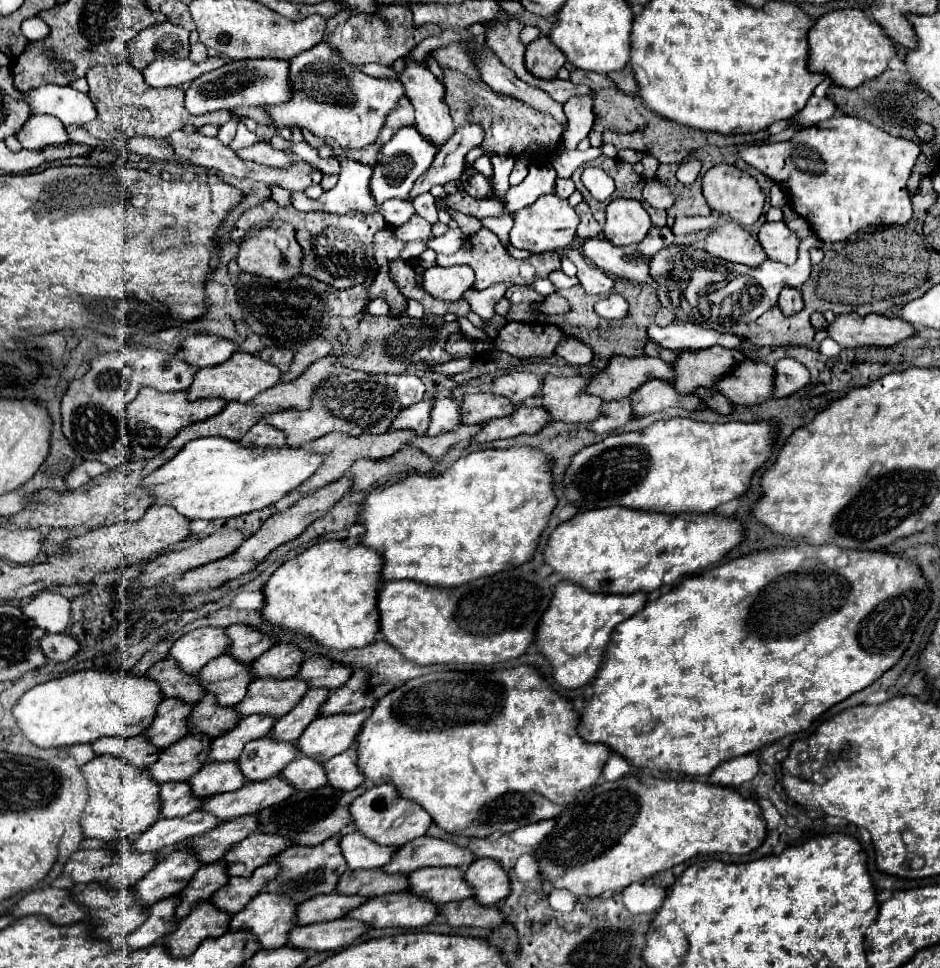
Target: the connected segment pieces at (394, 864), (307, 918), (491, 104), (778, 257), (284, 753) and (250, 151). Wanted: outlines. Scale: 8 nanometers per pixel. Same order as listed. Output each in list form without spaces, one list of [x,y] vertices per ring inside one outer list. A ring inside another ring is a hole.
[[[420,836],[416,842],[410,842],[408,846],[402,846],[396,850],[392,860],[382,866],[388,874],[410,874],[418,868],[426,866],[460,866],[466,868],[472,864],[472,852],[458,848],[454,844],[448,844],[440,838]]]
[[[338,892],[312,898],[308,902],[302,902],[296,908],[296,924],[306,926],[306,924],[318,924],[318,922],[330,922],[336,918],[346,916],[352,908],[360,906],[366,902],[366,898],[360,896],[344,896]]]
[[[444,70],[444,86],[446,104],[450,106],[456,128],[460,128],[468,118],[480,122],[486,128],[482,146],[488,146],[488,150],[496,150],[496,154],[518,156],[530,146],[532,140],[544,142],[542,148],[536,150],[536,154],[540,154],[544,150],[552,150],[552,144],[560,138],[562,126],[554,118],[548,118],[548,114],[540,114],[538,110],[524,106],[524,102],[516,102],[514,98],[504,98],[502,94],[488,90],[488,84],[484,82],[472,82],[470,78],[464,78],[464,74],[452,74],[452,70]]]
[[[766,222],[758,232],[758,240],[770,260],[782,264],[794,264],[798,258],[798,236],[786,222]]]
[[[266,736],[244,746],[238,766],[248,782],[262,782],[278,776],[294,758],[296,750],[292,750],[292,742],[272,742],[272,738]]]
[[[258,142],[254,146],[238,150],[236,154],[240,158],[244,158],[244,160],[252,160],[252,162],[274,166],[274,168],[288,168],[288,166],[292,166],[292,156],[288,152],[274,150],[268,142]]]

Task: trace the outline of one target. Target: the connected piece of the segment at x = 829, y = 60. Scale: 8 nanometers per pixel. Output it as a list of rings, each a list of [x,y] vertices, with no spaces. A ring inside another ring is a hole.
[[[844,8],[824,14],[808,32],[808,68],[814,74],[826,74],[836,86],[856,88],[876,76],[880,76],[896,48],[884,34],[880,24],[870,20],[860,8]]]

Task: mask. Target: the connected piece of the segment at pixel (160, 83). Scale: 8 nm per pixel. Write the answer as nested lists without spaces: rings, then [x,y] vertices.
[[[222,56],[208,58],[206,62],[200,62],[200,64],[196,64],[188,58],[184,58],[184,60],[154,60],[142,74],[144,74],[144,80],[154,88],[180,86],[184,82],[196,80],[200,74],[210,72],[212,68],[224,66],[226,62],[230,62],[230,60],[222,58]]]

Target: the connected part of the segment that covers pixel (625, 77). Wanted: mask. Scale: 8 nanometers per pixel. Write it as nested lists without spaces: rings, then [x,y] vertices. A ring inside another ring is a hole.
[[[626,66],[624,70],[620,70],[620,72],[614,72],[614,74],[610,74],[610,78],[616,82],[616,86],[620,88],[620,90],[624,90],[624,92],[632,92],[634,88],[636,88],[636,82],[634,82],[634,74],[632,74],[632,70]]]

